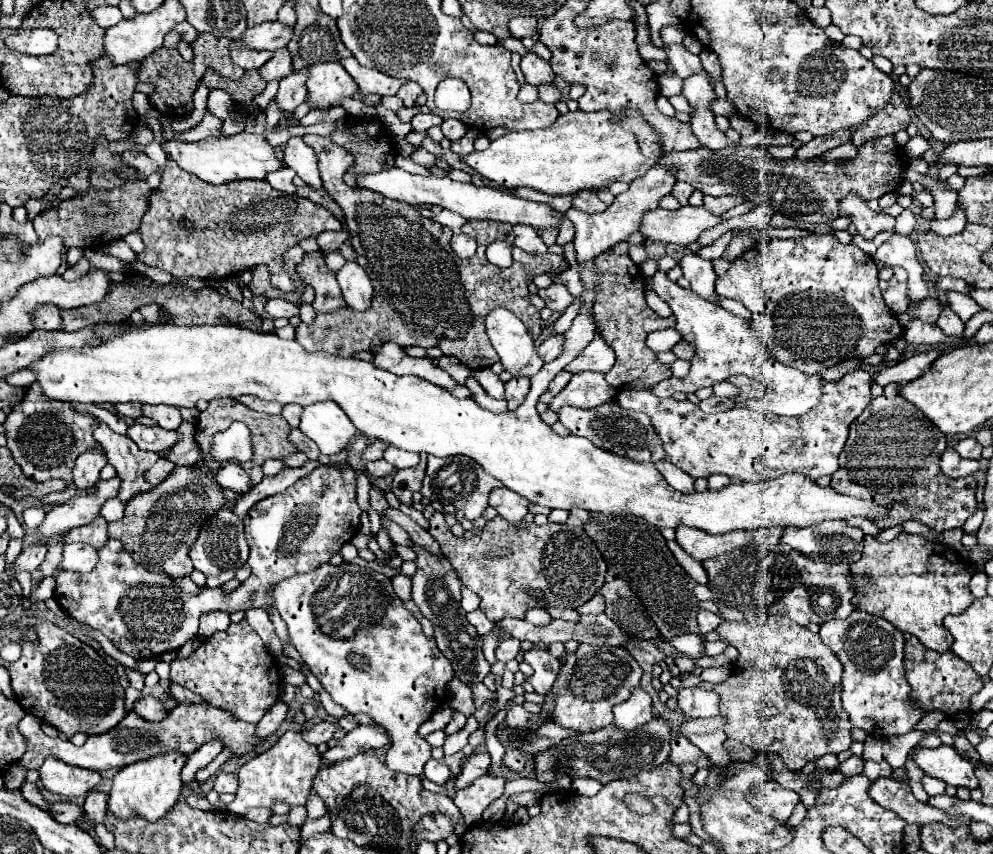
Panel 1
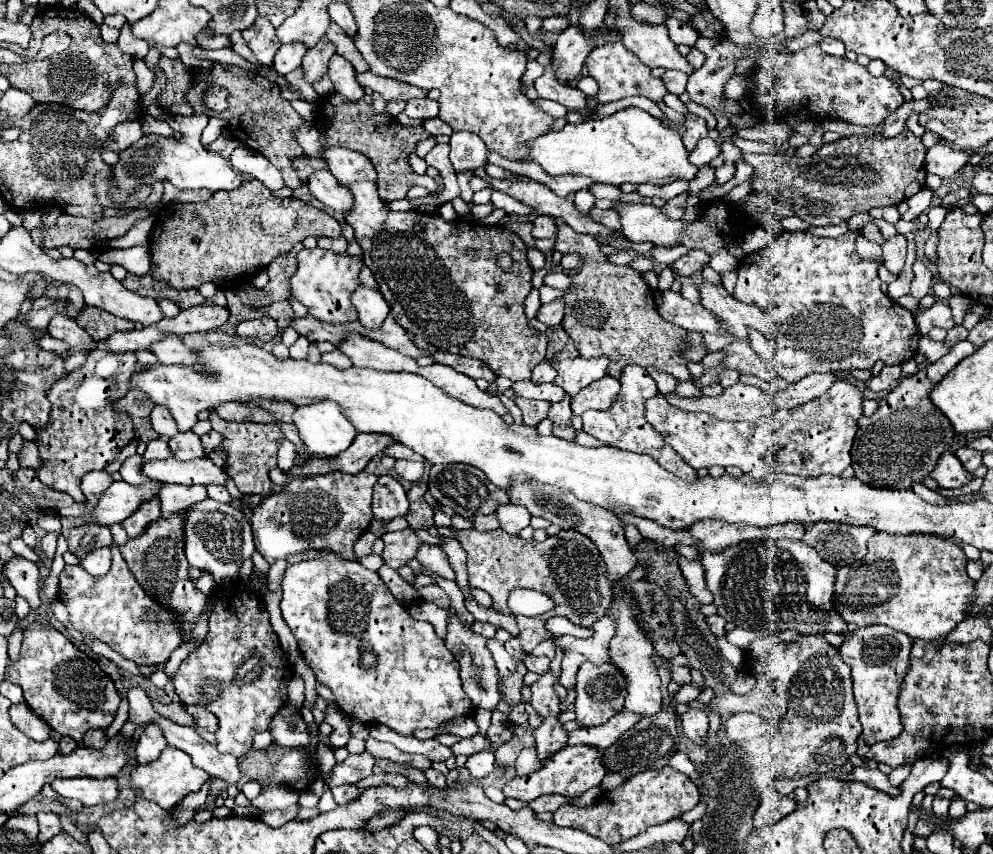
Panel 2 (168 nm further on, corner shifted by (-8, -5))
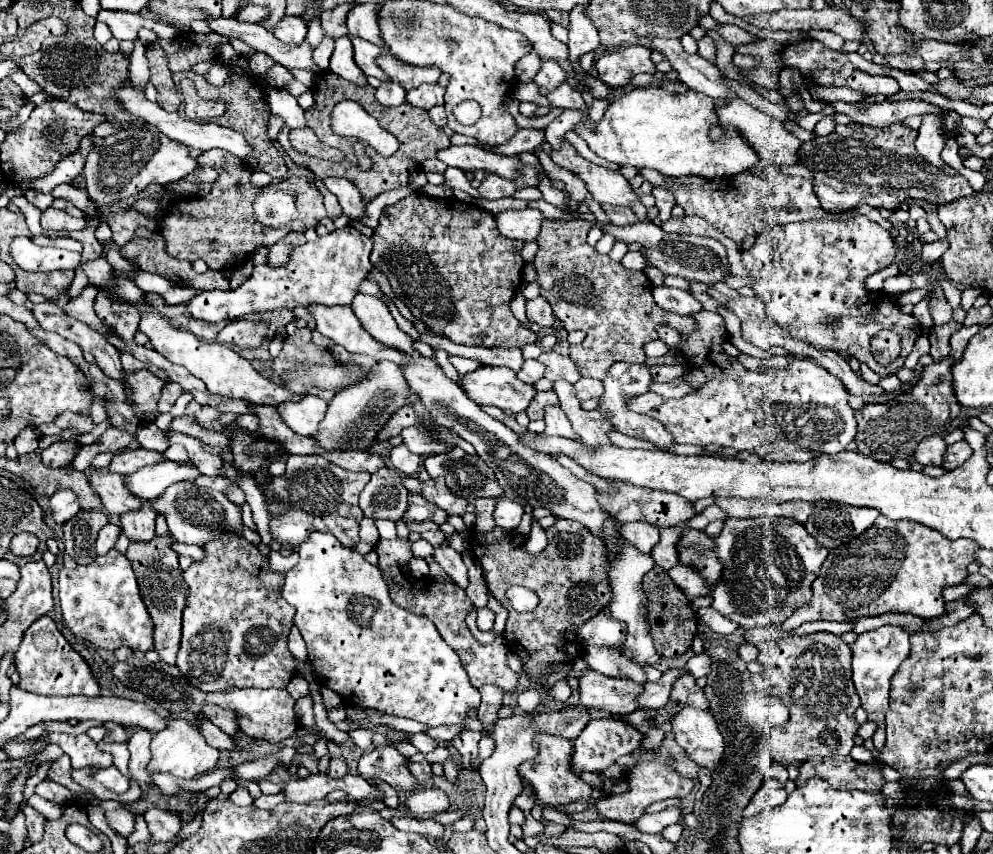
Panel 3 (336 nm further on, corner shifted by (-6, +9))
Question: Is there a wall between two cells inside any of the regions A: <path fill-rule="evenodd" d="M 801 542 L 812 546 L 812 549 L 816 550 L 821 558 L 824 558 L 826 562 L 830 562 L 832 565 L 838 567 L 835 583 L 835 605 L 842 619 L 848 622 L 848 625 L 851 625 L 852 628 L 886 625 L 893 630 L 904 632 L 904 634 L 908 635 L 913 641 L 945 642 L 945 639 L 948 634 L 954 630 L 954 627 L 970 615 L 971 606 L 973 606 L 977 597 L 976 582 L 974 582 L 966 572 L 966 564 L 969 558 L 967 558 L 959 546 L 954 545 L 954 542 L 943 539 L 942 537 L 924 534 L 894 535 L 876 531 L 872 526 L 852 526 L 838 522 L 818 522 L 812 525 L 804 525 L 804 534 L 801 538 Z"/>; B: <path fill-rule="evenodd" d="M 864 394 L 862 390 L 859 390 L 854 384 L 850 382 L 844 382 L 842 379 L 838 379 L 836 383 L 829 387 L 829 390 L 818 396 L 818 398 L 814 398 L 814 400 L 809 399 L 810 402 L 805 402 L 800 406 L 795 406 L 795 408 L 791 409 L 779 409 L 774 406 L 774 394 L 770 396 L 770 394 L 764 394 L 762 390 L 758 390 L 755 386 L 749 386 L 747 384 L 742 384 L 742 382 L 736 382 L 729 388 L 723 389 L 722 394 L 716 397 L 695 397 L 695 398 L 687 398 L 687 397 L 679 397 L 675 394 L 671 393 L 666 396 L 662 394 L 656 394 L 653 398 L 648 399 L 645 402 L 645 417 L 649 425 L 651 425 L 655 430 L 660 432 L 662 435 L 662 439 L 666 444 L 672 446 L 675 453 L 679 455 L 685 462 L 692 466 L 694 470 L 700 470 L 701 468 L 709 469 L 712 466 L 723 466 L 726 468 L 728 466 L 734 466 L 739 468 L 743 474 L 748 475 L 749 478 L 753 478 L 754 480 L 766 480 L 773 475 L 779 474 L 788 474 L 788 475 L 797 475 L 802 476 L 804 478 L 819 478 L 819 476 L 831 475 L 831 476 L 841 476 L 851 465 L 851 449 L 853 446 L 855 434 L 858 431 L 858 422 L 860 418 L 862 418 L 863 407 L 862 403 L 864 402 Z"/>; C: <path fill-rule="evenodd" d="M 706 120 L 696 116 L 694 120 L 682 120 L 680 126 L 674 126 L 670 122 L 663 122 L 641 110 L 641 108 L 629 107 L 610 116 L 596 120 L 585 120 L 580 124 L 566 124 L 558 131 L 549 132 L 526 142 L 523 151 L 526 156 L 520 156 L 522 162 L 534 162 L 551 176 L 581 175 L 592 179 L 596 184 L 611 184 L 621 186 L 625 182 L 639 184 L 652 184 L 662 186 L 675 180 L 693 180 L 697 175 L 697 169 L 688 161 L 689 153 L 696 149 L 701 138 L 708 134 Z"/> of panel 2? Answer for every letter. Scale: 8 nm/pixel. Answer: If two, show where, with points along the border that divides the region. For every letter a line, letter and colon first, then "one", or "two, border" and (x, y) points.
A: two, border (877, 531), (867, 540), (866, 552), (861, 558), (842, 565), (838, 569)
B: two, border (665, 396), (669, 403), (682, 409), (704, 412), (731, 421), (754, 420), (779, 409)
C: two, border (661, 121), (665, 127), (675, 128), (680, 133), (683, 145), (689, 152)

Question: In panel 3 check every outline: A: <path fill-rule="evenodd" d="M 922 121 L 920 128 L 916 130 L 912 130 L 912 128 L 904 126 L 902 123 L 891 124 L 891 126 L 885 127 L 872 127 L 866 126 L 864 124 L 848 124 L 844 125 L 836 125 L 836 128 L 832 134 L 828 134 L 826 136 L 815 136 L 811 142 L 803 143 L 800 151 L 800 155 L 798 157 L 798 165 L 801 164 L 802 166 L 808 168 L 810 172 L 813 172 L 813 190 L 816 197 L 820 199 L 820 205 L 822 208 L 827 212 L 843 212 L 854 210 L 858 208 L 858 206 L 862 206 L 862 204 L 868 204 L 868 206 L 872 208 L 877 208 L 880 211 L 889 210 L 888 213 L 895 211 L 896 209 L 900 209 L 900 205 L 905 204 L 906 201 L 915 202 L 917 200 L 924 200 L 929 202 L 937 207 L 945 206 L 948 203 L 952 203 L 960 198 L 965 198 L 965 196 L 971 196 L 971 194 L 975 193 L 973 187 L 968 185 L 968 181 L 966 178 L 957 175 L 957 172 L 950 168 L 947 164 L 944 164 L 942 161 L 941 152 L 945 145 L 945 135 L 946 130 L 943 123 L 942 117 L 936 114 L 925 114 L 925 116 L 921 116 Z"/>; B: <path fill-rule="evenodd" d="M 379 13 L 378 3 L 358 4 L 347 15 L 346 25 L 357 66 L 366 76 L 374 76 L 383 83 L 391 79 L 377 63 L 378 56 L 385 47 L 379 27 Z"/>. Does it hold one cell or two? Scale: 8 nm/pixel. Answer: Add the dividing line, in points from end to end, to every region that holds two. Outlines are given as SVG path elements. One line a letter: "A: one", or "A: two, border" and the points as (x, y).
A: two, border (917, 131), (914, 141), (916, 151), (927, 162), (940, 168), (946, 174), (956, 175)
B: two, border (351, 39), (361, 38), (382, 48)

